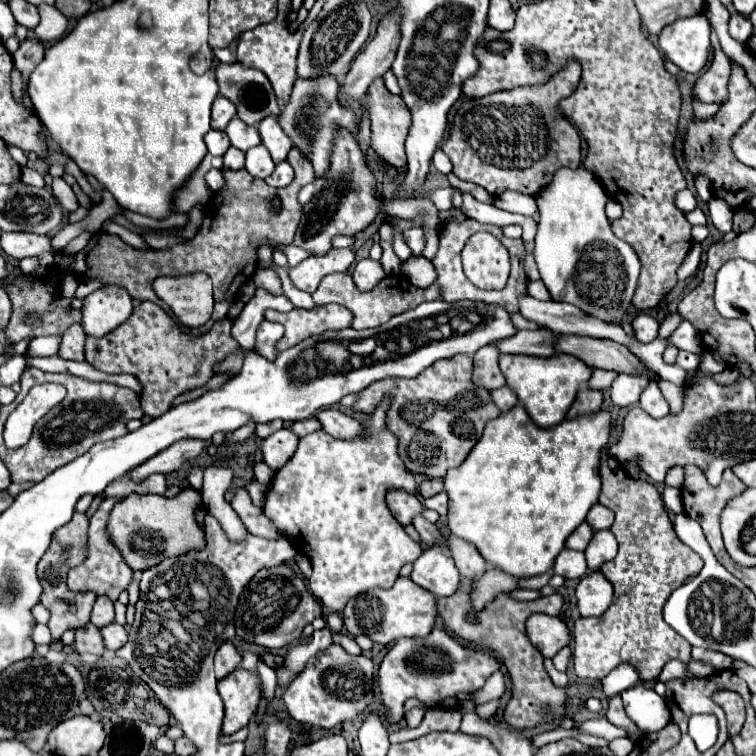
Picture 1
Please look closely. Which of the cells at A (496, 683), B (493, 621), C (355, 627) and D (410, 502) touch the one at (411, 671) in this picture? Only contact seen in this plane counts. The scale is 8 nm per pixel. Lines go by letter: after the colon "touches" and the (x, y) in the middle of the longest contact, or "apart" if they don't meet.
A: touches (485, 681)
B: touches (490, 652)
C: touches (411, 637)
D: apart

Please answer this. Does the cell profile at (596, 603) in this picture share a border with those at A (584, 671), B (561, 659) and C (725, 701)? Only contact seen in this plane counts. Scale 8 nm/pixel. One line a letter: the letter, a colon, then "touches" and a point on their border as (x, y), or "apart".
A: touches (612, 599)
B: apart
C: apart

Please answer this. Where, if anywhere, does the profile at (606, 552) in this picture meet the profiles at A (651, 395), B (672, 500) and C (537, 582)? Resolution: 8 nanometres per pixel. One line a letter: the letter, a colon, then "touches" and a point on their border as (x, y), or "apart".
A: apart
B: apart
C: apart

